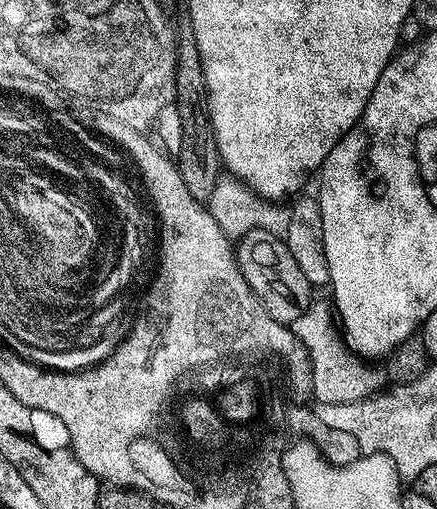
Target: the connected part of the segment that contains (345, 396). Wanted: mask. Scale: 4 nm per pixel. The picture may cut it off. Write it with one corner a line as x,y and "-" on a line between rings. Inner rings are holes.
314,299
308,309
289,325
296,340
302,344
310,359
312,376
311,392
320,404
350,404
353,401
368,399
379,387
377,371
361,366
352,353
344,354
344,347
337,346
331,330
333,319
332,305
325,299

